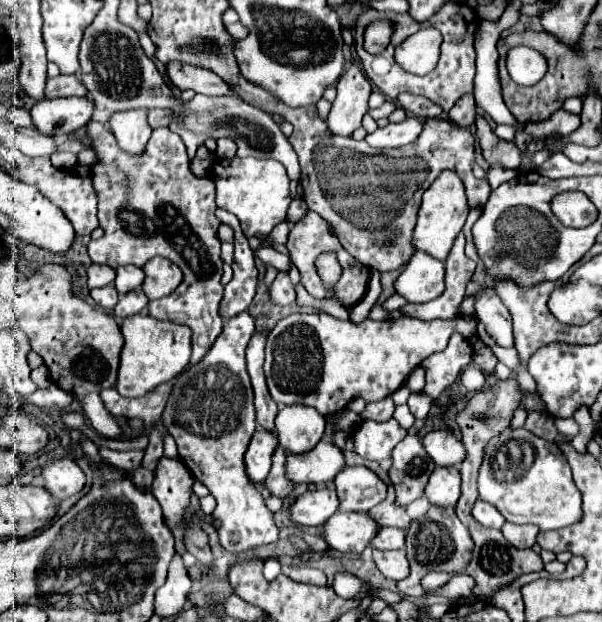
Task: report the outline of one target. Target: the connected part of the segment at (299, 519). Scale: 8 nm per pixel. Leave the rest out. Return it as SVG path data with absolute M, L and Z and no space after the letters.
M306 490L290 504L290 518L300 526L322 526L338 510L334 490Z

